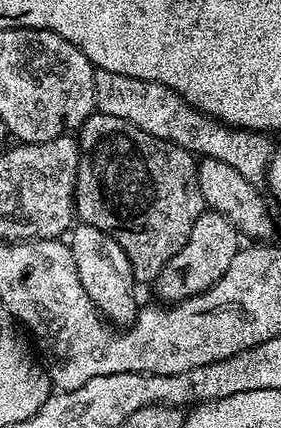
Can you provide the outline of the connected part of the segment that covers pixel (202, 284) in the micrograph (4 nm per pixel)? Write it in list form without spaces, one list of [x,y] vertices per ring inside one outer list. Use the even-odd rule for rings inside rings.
[[[213,211],[202,213],[192,226],[188,243],[184,243],[184,247],[180,247],[180,251],[168,259],[164,271],[160,271],[157,281],[153,282],[152,289],[158,292],[157,300],[162,303],[181,303],[208,291],[221,279],[224,271],[228,271],[239,248],[240,234],[227,217]]]

